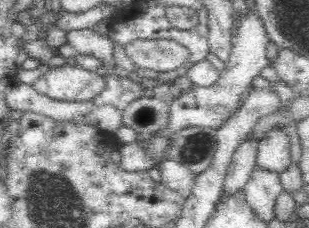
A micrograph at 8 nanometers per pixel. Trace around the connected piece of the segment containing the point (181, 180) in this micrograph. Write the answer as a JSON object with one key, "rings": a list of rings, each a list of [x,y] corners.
{"rings":[[[164,158],[158,163],[157,169],[166,188],[178,192],[184,199],[191,196],[198,173],[190,171],[186,166],[170,158]]]}

